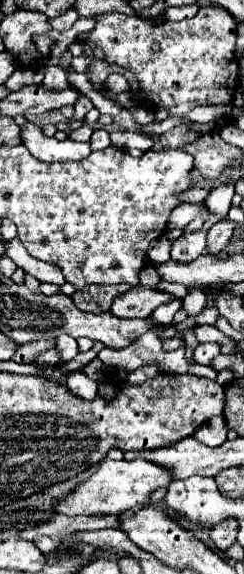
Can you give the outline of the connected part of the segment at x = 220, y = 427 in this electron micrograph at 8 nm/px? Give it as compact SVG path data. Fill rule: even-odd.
M213 417L213 419L207 421L193 437L195 437L197 441L205 443L205 445L211 445L211 447L221 445L221 441L227 439L227 425L225 425L225 419L223 419L223 417Z

